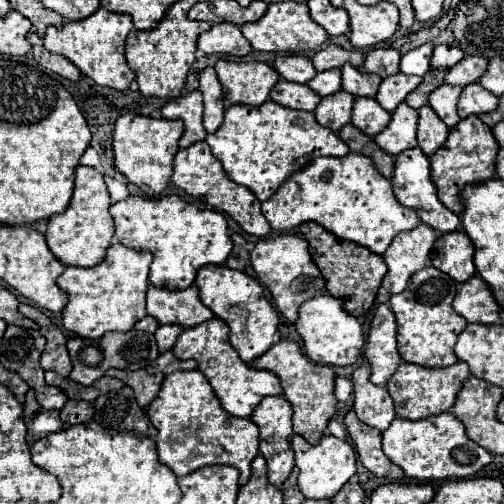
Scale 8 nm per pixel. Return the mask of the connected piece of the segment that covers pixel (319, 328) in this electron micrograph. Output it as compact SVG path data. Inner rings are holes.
M320 295L320 297L312 297L312 301L306 301L298 309L298 321L294 325L298 335L302 337L306 357L312 359L314 363L324 363L332 367L352 365L362 355L362 347L364 347L362 325L354 315L346 313L340 303L342 301L332 295Z

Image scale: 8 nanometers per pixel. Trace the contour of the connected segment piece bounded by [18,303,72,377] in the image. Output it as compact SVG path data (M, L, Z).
M20 303L18 311L24 317L36 321L40 325L40 333L46 337L46 349L40 357L42 369L44 371L54 371L62 377L68 377L68 373L72 371L72 363L70 363L70 357L68 357L68 351L66 351L66 337L62 335L62 331L42 311L38 311L32 305Z

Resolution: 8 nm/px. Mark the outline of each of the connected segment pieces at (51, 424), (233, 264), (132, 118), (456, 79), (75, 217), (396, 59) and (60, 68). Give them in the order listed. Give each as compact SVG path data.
M40 411L34 419L32 419L32 433L34 437L44 437L48 433L56 433L62 431L64 423L60 421L58 411Z
M232 235L232 241L234 241L234 249L226 261L226 265L230 269L238 269L238 271L244 271L246 263L248 263L248 247L246 247L246 239L242 235Z
M124 113L114 123L114 167L120 171L130 183L140 187L148 197L160 195L172 175L172 159L178 151L178 139L184 133L184 123L180 119L168 121L168 119L152 119L142 117L134 113Z
M482 55L466 57L464 61L460 61L460 65L452 67L446 73L446 83L448 85L460 85L460 87L476 83L484 75L486 67L488 67L488 59L484 59Z
M82 165L76 167L76 187L68 209L48 219L46 243L54 253L54 257L64 265L74 265L74 267L98 265L106 255L106 249L110 247L110 239L114 235L114 221L108 209L110 209L110 195L102 173L92 167L82 167Z
M388 47L388 49L368 51L366 61L364 61L364 65L360 69L366 71L366 73L376 73L382 79L386 79L386 77L390 77L390 75L400 71L398 65L400 65L400 51Z
M30 33L28 35L28 41L32 43L32 49L34 49L34 59L48 71L56 73L56 75L62 75L70 81L78 81L80 79L80 69L76 65L72 65L66 57L62 55L54 55L54 53L48 53L44 49L44 45L40 43L40 37L36 33Z

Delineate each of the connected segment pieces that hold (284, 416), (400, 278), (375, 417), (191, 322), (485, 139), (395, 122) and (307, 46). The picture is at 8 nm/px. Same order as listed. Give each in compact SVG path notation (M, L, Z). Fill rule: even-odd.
M282 395L264 397L260 401L260 405L256 405L254 413L250 415L250 421L256 423L258 431L260 431L260 453L268 465L268 481L272 485L280 487L294 467L294 453L290 447L290 439L294 435L294 431L292 431L292 405Z
M424 223L416 225L408 233L398 233L382 255L388 265L388 273L382 279L382 285L390 293L404 291L410 277L430 263L430 249L434 241L436 231Z
M360 365L352 373L352 385L354 385L354 411L358 419L380 431L388 429L392 419L396 417L394 403L386 387L378 387L370 383L368 365Z
M150 285L146 293L146 311L160 325L176 323L182 327L196 327L214 317L212 311L200 301L196 285L182 291L166 291Z
M470 115L466 119L460 119L448 133L446 143L430 155L430 177L432 183L438 189L438 199L442 201L444 207L448 207L454 213L462 213L460 209L460 191L468 183L478 183L478 181L488 181L494 177L494 161L498 153L498 143L492 135L492 129L484 125L476 115Z
M404 101L392 113L392 119L384 131L380 131L374 141L390 155L398 155L404 149L416 147L416 125L418 125L418 111L406 105Z
M292 1L270 3L262 19L258 19L256 23L244 23L240 31L256 51L292 51L292 53L316 51L328 37L326 31L310 19L308 5Z

